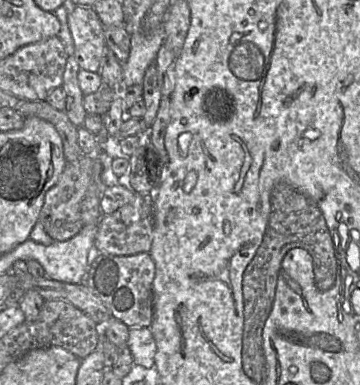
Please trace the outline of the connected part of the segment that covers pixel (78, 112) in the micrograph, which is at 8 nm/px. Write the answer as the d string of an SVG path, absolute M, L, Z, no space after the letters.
M74 55L69 56L65 67L62 84L66 94L66 108L64 112L77 128L84 124L84 120L87 115L83 105L84 94L79 86L79 70L80 67Z

